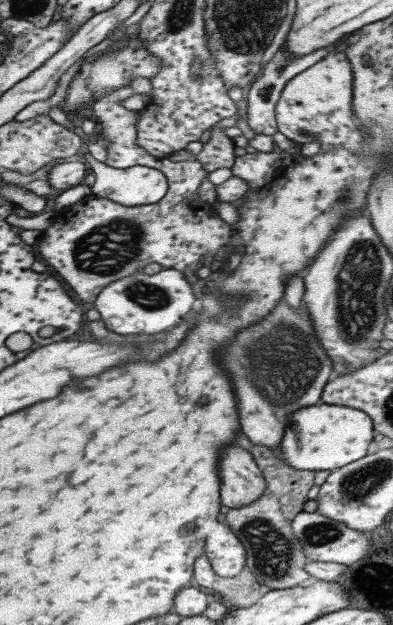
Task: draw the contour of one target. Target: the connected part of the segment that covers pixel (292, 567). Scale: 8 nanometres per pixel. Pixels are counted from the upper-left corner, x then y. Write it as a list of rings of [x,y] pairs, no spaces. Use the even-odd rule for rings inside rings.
[[[250,446],[250,454],[264,477],[266,492],[249,505],[228,509],[224,514],[225,522],[228,522],[226,525],[242,543],[245,566],[253,574],[256,583],[272,590],[290,588],[304,582],[307,584],[312,576],[304,570],[304,564],[310,561],[306,559],[296,537],[291,533],[290,523],[291,518],[302,511],[302,503],[308,500],[306,494],[313,486],[315,471],[286,467],[286,463],[276,452],[264,446]]]

